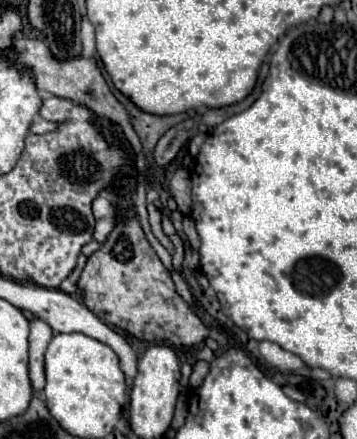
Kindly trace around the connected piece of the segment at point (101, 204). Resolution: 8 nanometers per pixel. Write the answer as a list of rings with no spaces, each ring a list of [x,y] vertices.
[[[104,189],[98,193],[98,197],[92,201],[92,213],[96,217],[94,239],[104,243],[108,233],[112,231],[114,217],[118,215],[118,209],[114,207],[114,193],[110,189]]]

